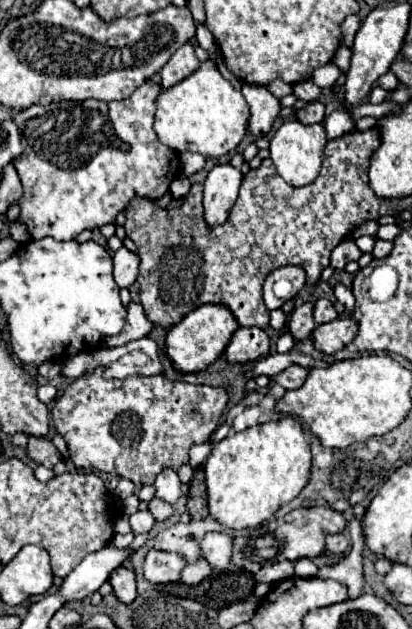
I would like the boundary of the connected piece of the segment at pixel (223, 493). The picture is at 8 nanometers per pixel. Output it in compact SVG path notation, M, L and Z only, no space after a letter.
M280 417L278 421L254 425L246 431L234 433L220 443L216 443L206 459L206 491L208 491L208 511L218 523L228 529L254 529L266 523L282 505L292 501L308 483L310 477L310 445L306 443L300 421L294 417Z

